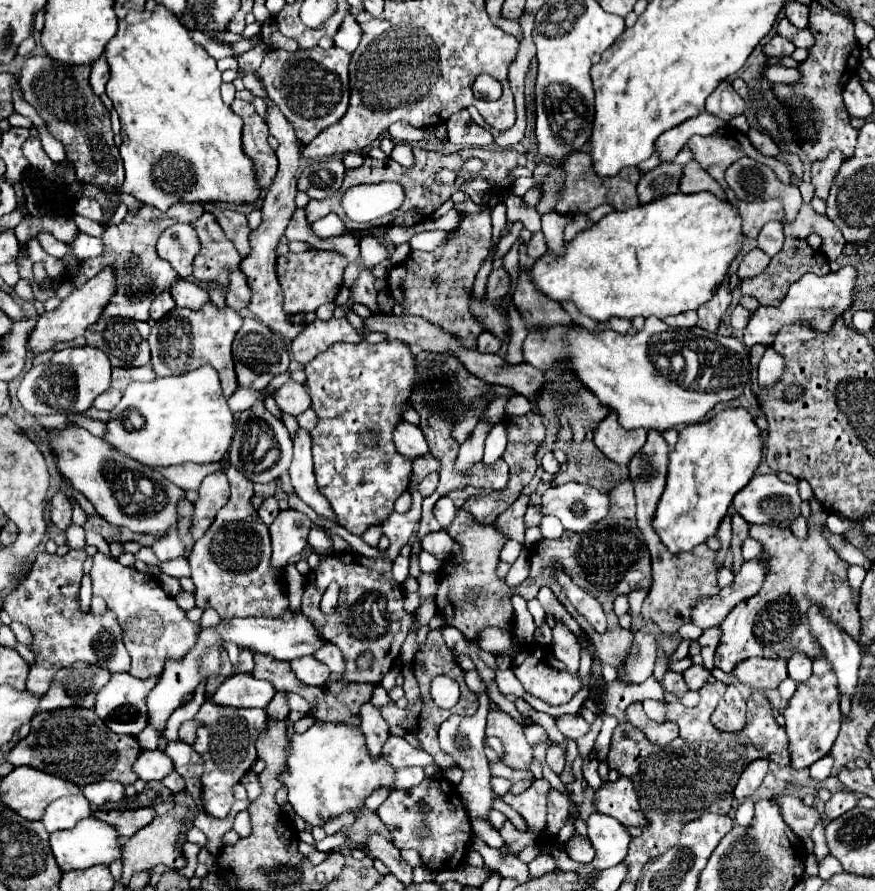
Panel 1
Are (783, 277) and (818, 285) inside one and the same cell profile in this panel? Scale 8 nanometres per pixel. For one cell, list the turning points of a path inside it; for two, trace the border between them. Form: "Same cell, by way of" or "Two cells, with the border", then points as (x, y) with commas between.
Two cells, with the border (760, 305), (778, 306), (787, 295), (791, 284), (794, 284), (794, 281), (800, 280), (805, 274), (825, 275), (831, 272)

